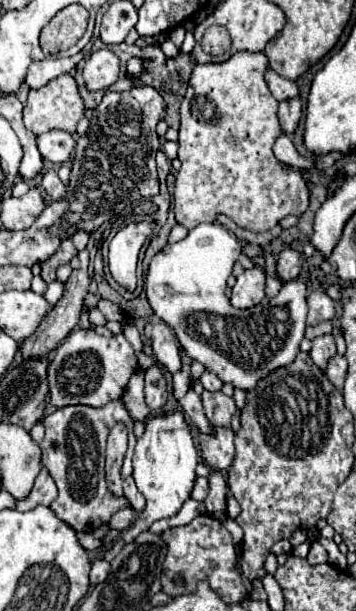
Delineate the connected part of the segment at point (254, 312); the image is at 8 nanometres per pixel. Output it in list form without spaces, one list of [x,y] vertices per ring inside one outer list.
[[[213,222],[213,224],[199,224],[199,226],[195,226],[193,230],[189,230],[187,238],[183,238],[183,240],[177,242],[177,244],[167,244],[159,254],[155,254],[155,258],[149,262],[149,272],[147,272],[147,280],[145,280],[145,292],[147,292],[147,298],[149,298],[149,304],[151,304],[153,312],[155,312],[163,322],[167,322],[167,324],[175,330],[175,334],[177,334],[177,338],[179,338],[179,342],[181,342],[181,346],[183,346],[183,350],[185,350],[185,354],[187,354],[189,358],[201,362],[207,370],[215,372],[223,382],[231,382],[235,388],[241,388],[241,390],[251,390],[251,388],[253,388],[261,378],[265,378],[271,370],[281,368],[281,366],[287,366],[287,364],[291,364],[291,362],[295,360],[295,356],[297,356],[297,352],[299,352],[299,342],[305,338],[307,284],[305,284],[301,278],[297,278],[297,280],[285,282],[277,296],[263,300],[259,306],[253,306],[253,308],[249,308],[249,310],[237,310],[237,308],[233,308],[233,306],[229,304],[229,298],[227,298],[225,290],[227,290],[227,278],[231,276],[233,264],[237,262],[237,258],[239,258],[239,254],[241,254],[241,248],[243,248],[241,242],[239,242],[227,228],[223,228],[219,222]]]

